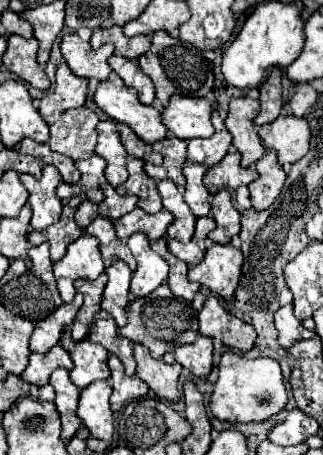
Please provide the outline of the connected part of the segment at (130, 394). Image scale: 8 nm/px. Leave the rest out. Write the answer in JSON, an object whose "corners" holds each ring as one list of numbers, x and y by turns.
{"corners":[[110,355,108,367,110,367,110,383,112,383,112,389,114,389,112,397,110,397,112,411,122,409,128,401,144,397,148,393,148,385,142,379,138,379,136,375,134,377,124,375,124,367,122,367,118,357]]}

